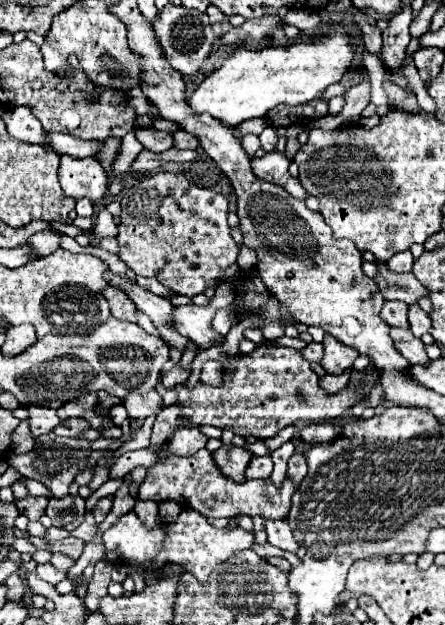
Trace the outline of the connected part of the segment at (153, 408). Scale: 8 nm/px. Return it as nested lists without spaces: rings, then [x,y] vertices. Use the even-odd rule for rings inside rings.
[[[151,390],[147,394],[129,394],[121,400],[121,404],[127,410],[129,418],[147,418],[161,410],[161,396],[157,390]]]

